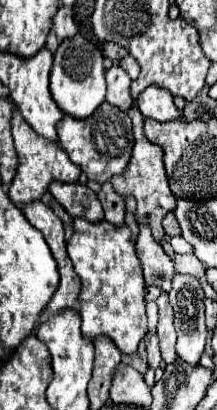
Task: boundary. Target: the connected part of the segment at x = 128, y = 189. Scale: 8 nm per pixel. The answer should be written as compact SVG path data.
M133 105L127 115L131 117L133 121L133 137L135 137L135 145L133 145L133 153L131 153L131 159L129 159L129 165L125 167L125 173L123 175L117 175L111 179L115 191L119 195L133 195L137 199L137 211L135 211L135 219L137 223L145 223L151 227L155 239L163 239L165 233L163 233L163 227L161 227L161 219L173 211L177 199L175 195L171 193L169 189L169 183L167 183L167 175L165 175L165 167L163 167L163 149L155 143L151 143L145 133L143 133L143 117L139 113L139 109Z

